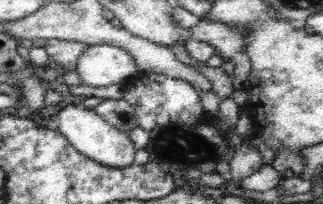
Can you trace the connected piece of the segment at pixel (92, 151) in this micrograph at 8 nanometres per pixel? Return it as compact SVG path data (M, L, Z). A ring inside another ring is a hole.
M69 98L64 106L56 110L56 116L58 131L67 136L72 146L84 156L110 168L126 168L134 165L137 148L130 135L108 124L95 109L84 107L81 100Z

